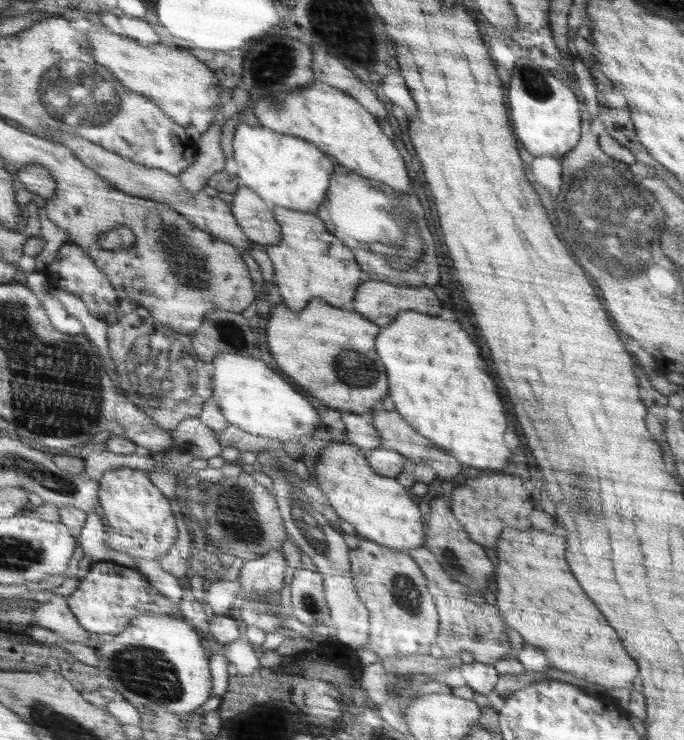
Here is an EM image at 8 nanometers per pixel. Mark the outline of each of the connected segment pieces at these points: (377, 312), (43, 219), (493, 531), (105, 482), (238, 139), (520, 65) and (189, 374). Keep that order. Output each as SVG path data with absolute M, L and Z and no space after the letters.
M368 278L361 285L358 285L354 302L349 305L348 309L370 319L370 322L378 326L386 326L397 317L398 313L416 311L439 316L446 306L449 306L449 302L440 301L430 287L394 286L392 282L375 281Z
M39 201L38 215L40 218L40 231L45 244L38 258L38 271L44 272L46 266L51 266L58 250L63 244L69 242L69 234L63 228L56 226L47 216L43 202Z
M492 472L478 478L468 477L466 484L454 488L451 496L449 503L453 516L462 524L470 540L482 544L483 547L496 548L494 544L498 544L498 534L508 526L520 530L530 528L528 514L534 510L534 506L530 502L528 492L522 488L518 476Z
M122 467L105 472L99 480L99 505L106 515L104 540L110 548L144 560L162 560L178 537L176 519L168 498L154 486L145 471Z
M242 120L235 128L232 148L232 158L238 165L235 175L241 185L251 188L270 205L315 213L324 202L336 164L314 143L260 125L250 126Z
M520 57L510 72L508 98L514 133L530 155L562 158L581 137L581 102L574 92L557 80L546 67L528 57Z
M136 311L124 313L115 323L107 323L110 358L119 376L119 385L137 407L167 431L174 430L185 418L197 417L206 401L213 396L211 371L195 353L188 333L178 332L172 325L156 321L154 317L140 317Z

